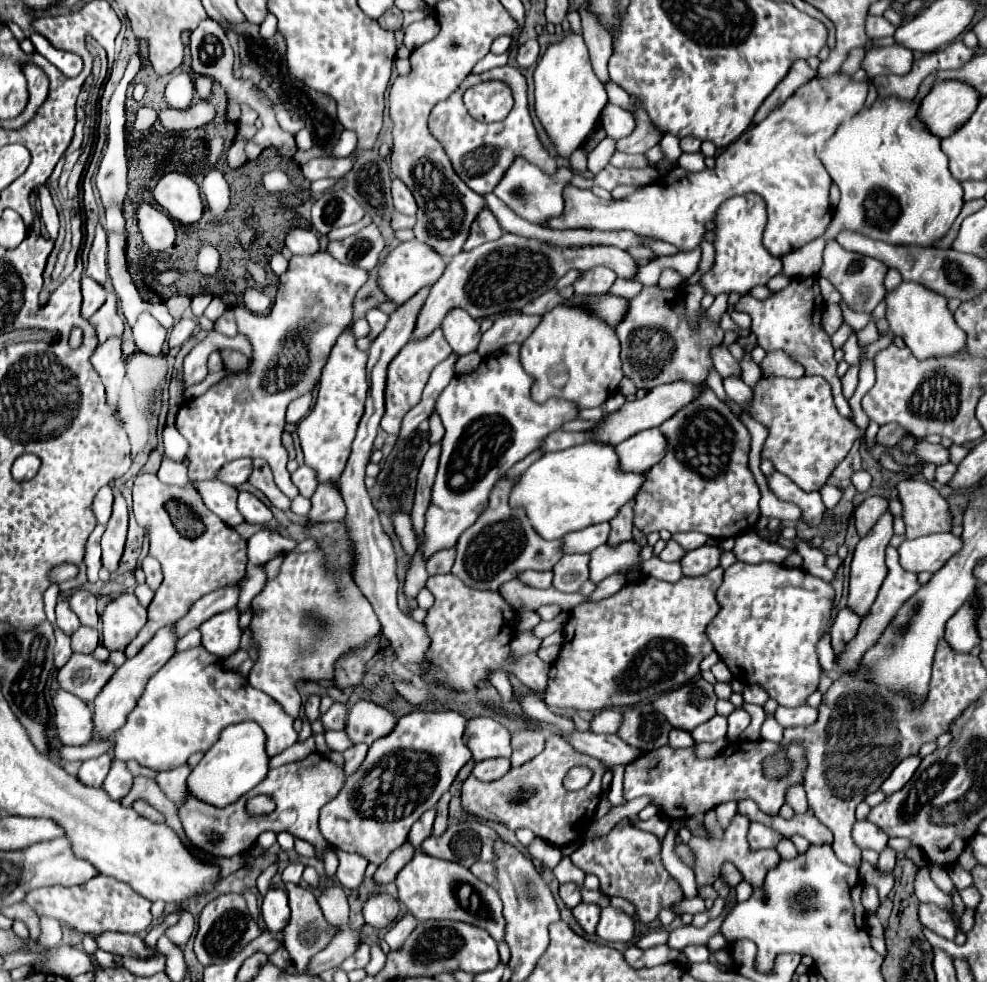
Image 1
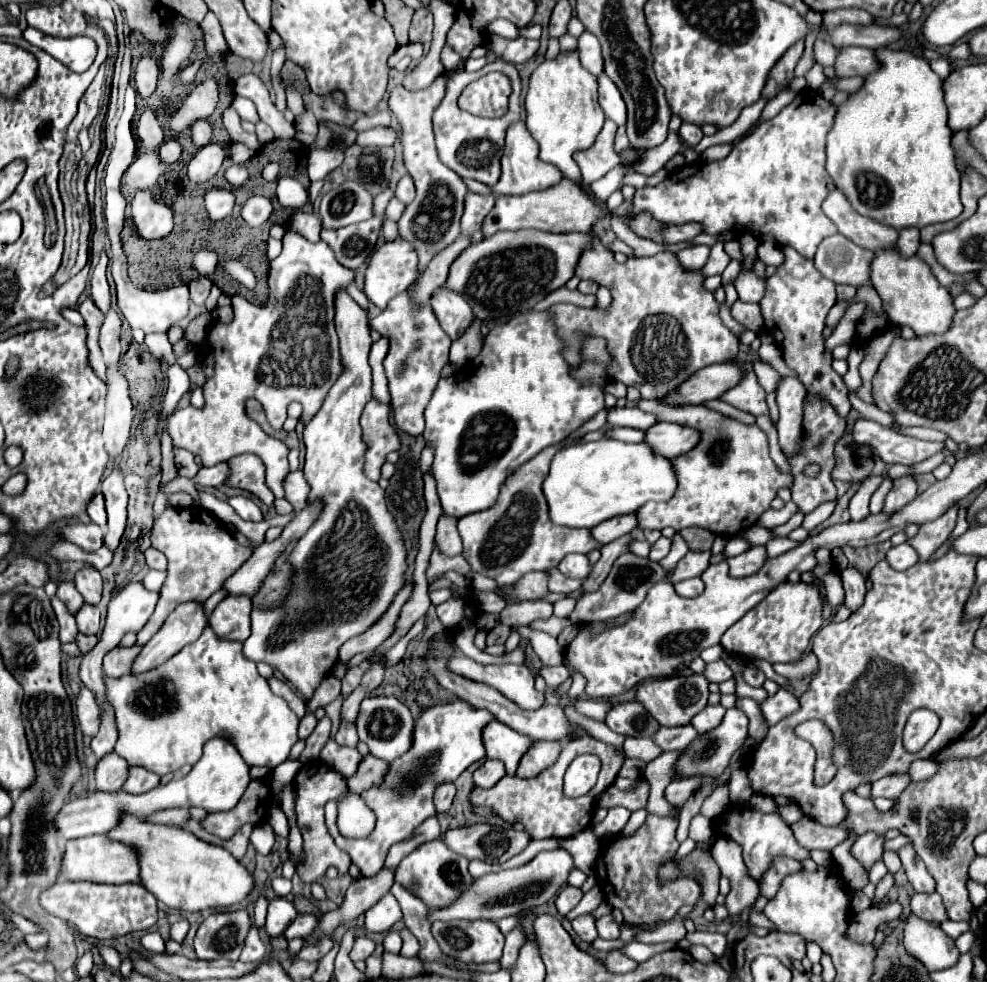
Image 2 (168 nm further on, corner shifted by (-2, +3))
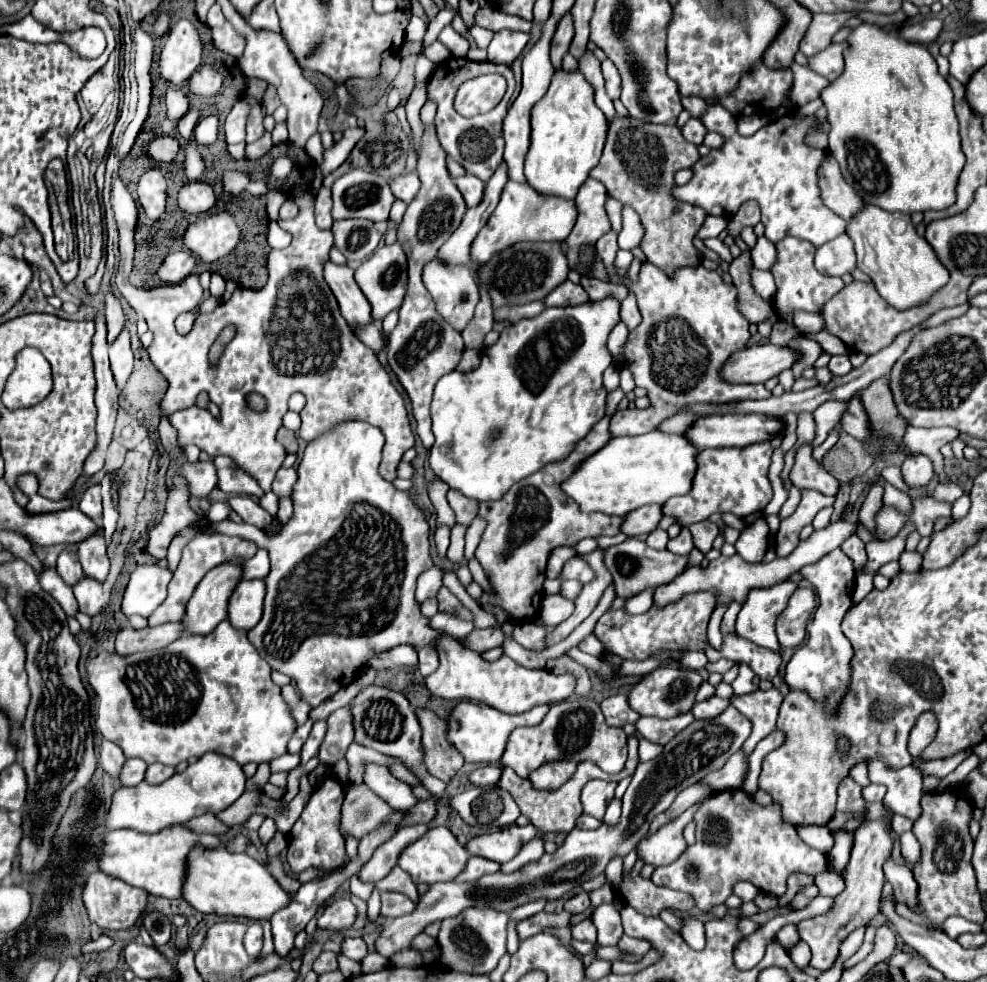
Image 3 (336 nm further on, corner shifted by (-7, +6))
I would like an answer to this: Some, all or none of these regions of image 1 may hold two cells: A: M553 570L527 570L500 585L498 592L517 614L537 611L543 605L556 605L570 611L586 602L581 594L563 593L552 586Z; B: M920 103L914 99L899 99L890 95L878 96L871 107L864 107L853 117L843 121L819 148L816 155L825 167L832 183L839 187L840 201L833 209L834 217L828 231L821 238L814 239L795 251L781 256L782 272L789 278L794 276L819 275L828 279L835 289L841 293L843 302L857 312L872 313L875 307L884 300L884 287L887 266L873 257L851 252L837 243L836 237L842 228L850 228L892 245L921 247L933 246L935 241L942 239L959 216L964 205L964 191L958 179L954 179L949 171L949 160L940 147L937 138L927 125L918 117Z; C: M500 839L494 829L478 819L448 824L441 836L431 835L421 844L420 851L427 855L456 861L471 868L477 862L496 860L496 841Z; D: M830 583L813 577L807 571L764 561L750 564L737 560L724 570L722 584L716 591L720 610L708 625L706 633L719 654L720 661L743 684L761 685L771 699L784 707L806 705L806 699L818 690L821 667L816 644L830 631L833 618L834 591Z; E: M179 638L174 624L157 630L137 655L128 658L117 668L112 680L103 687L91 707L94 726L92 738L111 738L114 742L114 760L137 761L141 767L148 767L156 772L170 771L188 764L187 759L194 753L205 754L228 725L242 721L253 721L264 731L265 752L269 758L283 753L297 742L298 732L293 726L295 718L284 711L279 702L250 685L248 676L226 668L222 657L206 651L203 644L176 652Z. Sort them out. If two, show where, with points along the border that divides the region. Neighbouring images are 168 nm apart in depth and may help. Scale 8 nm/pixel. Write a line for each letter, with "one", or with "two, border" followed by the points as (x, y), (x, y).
A: two, border (517, 576), (526, 584), (537, 588), (552, 586)
B: two, border (835, 239), (830, 239), (824, 245), (821, 256), (822, 263), (818, 274)
C: one
D: one
E: two, border (175, 651), (146, 682), (134, 707), (111, 737)

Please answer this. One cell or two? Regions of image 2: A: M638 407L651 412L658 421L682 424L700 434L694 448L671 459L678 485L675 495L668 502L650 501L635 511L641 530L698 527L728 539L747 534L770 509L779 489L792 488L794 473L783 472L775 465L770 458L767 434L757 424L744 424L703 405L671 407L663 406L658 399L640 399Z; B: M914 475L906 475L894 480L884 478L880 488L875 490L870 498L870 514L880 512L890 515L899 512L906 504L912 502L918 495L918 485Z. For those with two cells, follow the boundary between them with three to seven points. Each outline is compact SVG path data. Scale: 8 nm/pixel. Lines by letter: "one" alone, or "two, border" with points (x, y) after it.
A: one
B: two, border (893, 480), (891, 488), (884, 499), (882, 511)

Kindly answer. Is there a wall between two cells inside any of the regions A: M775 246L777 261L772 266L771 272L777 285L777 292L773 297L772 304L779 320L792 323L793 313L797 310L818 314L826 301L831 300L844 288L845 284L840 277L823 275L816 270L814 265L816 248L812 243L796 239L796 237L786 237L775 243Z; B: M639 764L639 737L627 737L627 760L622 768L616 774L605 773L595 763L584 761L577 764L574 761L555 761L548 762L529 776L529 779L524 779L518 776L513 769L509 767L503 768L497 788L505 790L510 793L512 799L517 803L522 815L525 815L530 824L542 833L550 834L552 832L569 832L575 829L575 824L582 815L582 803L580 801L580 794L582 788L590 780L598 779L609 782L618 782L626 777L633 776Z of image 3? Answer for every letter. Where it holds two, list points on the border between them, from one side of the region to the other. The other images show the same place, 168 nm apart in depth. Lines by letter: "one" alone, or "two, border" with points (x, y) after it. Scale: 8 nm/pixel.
A: one
B: two, border (577, 764), (572, 776), (556, 789), (536, 788), (528, 780)

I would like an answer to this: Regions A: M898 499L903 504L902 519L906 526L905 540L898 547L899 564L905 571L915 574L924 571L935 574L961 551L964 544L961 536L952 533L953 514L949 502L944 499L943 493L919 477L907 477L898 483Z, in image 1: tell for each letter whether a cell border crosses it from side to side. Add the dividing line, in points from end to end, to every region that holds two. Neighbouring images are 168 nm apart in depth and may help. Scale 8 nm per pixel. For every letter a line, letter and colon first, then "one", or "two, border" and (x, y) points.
A: two, border (951, 532), (933, 532), (912, 539), (905, 539)

